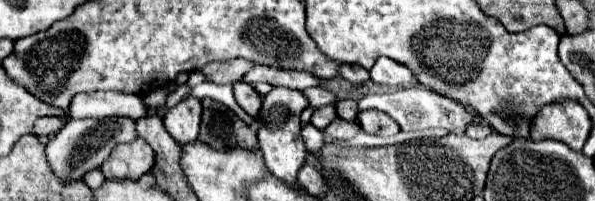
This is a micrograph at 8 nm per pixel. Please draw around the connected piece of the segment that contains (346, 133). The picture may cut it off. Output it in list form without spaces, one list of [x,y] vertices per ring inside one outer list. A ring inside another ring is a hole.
[[[335,119],[331,125],[325,127],[325,135],[331,139],[351,139],[361,131],[361,127],[355,121],[345,121],[345,119]]]

